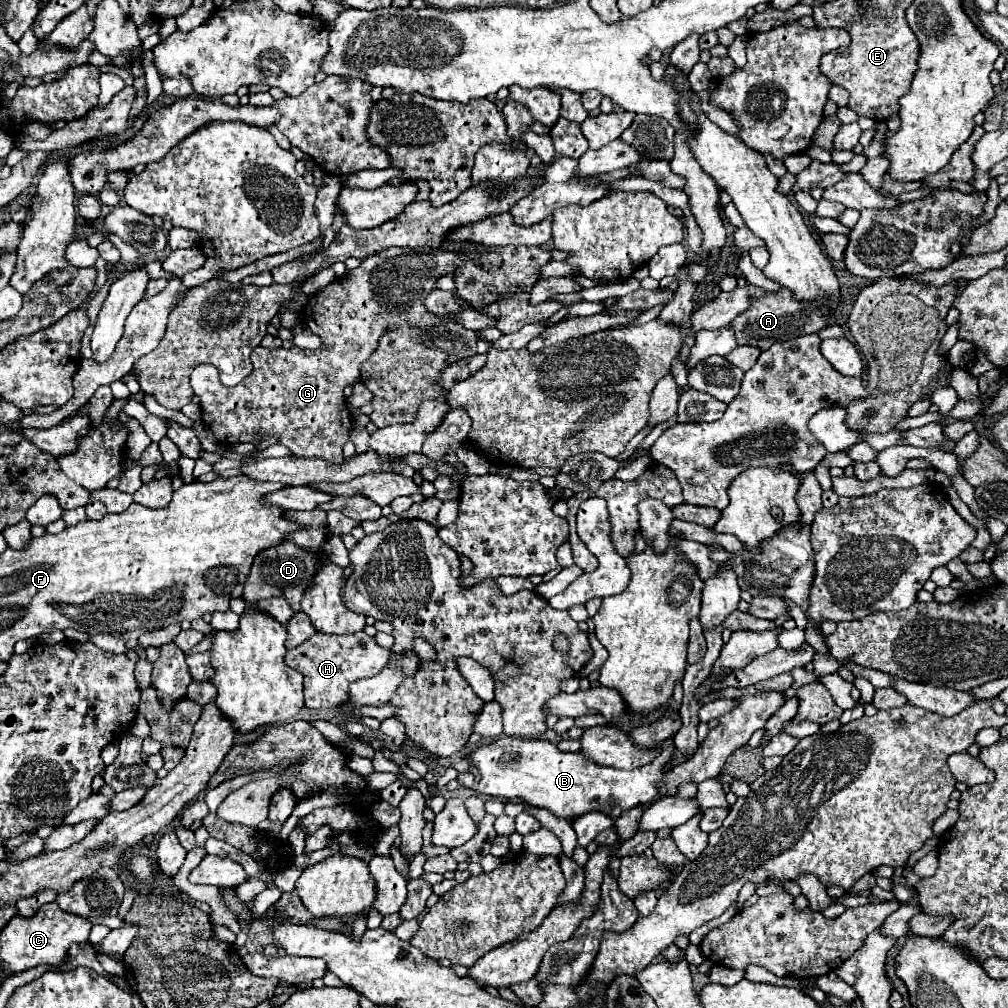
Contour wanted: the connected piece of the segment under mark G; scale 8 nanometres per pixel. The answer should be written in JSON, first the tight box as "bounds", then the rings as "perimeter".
{"bounds":[191,248,455,462],"perimeter":[[[389,248],[363,260],[359,268],[349,270],[345,276],[337,278],[327,288],[313,294],[303,310],[302,322],[321,338],[321,348],[301,350],[293,346],[291,350],[267,350],[263,346],[257,346],[251,354],[253,372],[233,388],[221,384],[217,370],[211,364],[199,364],[191,374],[191,386],[201,400],[203,422],[225,446],[251,442],[255,444],[255,448],[265,450],[271,444],[283,444],[299,458],[325,458],[325,462],[343,462],[341,450],[343,444],[349,440],[349,430],[353,426],[349,408],[345,404],[343,388],[347,384],[359,382],[359,366],[375,352],[379,338],[387,328],[395,328],[403,322],[429,328],[431,324],[451,320],[451,316],[441,318],[427,312],[423,300],[431,290],[435,290],[435,282],[441,276],[455,272],[455,258],[455,252],[443,248]]]}

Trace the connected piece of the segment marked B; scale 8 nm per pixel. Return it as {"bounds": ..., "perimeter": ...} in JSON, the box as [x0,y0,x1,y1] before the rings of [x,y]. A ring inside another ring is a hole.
{"bounds":[465,736,673,820],"perimeter":[[[501,736],[489,744],[479,744],[475,750],[465,756],[479,770],[479,778],[473,782],[473,790],[483,796],[493,798],[521,798],[529,804],[543,806],[551,810],[559,818],[581,816],[593,810],[609,814],[613,820],[639,804],[649,804],[655,796],[655,784],[665,774],[665,764],[673,756],[673,740],[665,740],[661,744],[659,756],[641,768],[635,770],[619,770],[611,766],[599,766],[591,762],[591,758],[583,758],[581,754],[561,752],[557,744],[543,738],[509,738]]]}

